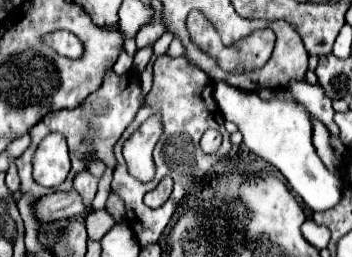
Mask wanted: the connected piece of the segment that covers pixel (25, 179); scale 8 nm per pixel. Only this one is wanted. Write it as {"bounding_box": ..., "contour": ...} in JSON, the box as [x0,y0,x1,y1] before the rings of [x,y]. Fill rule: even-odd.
{"bounding_box":[16,70,144,198],"contour":[[[108,70],[106,78],[104,78],[104,84],[92,92],[92,96],[88,96],[88,100],[84,100],[84,104],[80,104],[78,108],[74,110],[56,110],[56,112],[48,112],[48,116],[44,116],[32,130],[30,130],[30,136],[32,136],[32,144],[28,146],[28,150],[16,158],[16,166],[18,166],[18,174],[20,174],[20,180],[22,180],[22,192],[30,192],[32,196],[40,198],[44,196],[46,190],[44,186],[40,186],[34,178],[32,178],[32,158],[38,150],[38,144],[42,142],[42,138],[46,138],[48,134],[52,132],[60,132],[66,142],[68,142],[68,150],[70,150],[70,160],[72,160],[72,168],[70,168],[70,174],[68,178],[64,180],[64,184],[58,188],[58,190],[70,190],[72,188],[72,178],[86,168],[84,164],[84,154],[90,154],[90,156],[96,156],[100,148],[96,146],[106,146],[106,164],[114,168],[116,160],[112,156],[112,146],[118,142],[118,138],[122,136],[122,132],[126,130],[126,126],[134,120],[138,108],[144,104],[144,96],[142,96],[142,90],[140,90],[140,78],[138,74],[132,70],[128,72],[126,76],[116,76],[112,70]]]}

